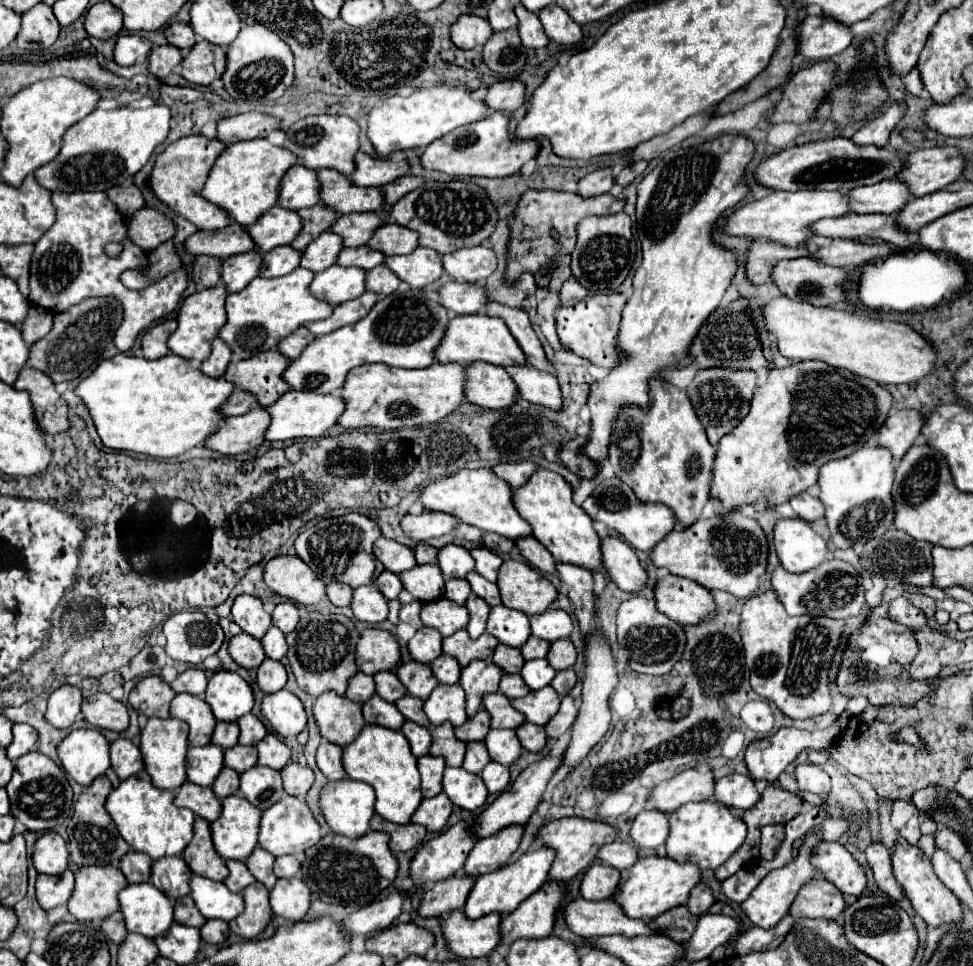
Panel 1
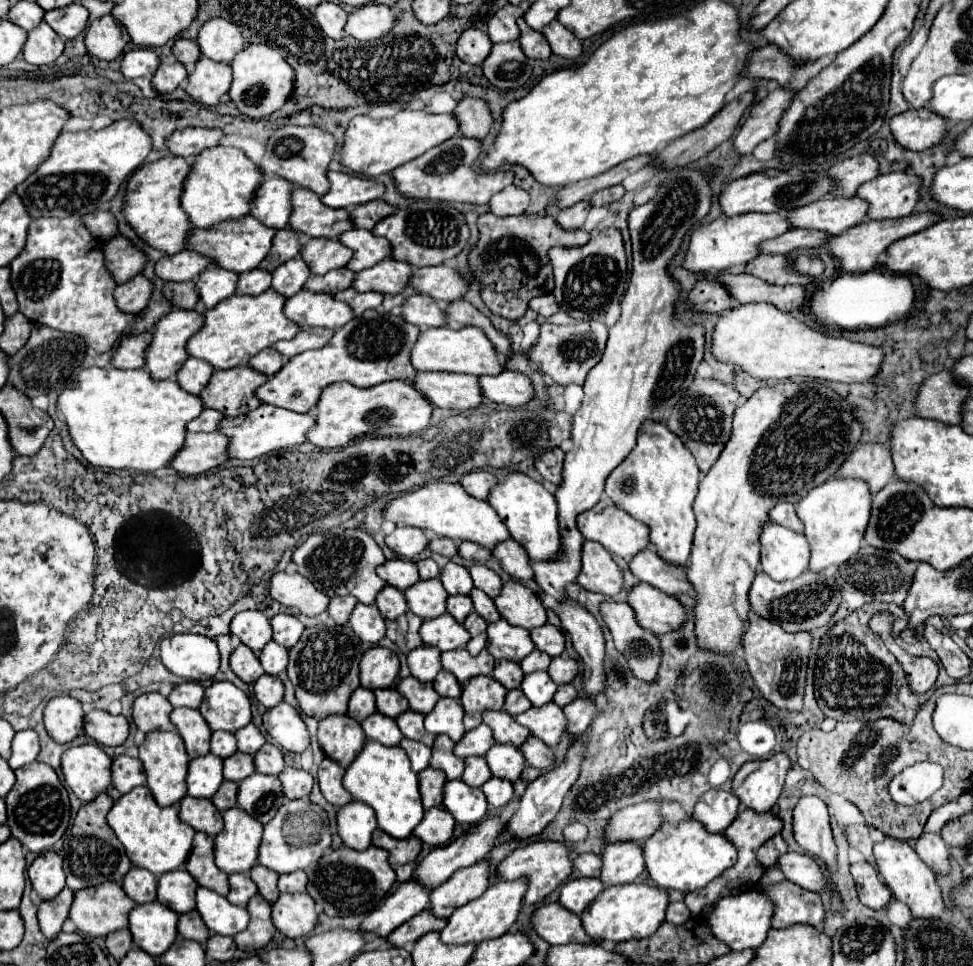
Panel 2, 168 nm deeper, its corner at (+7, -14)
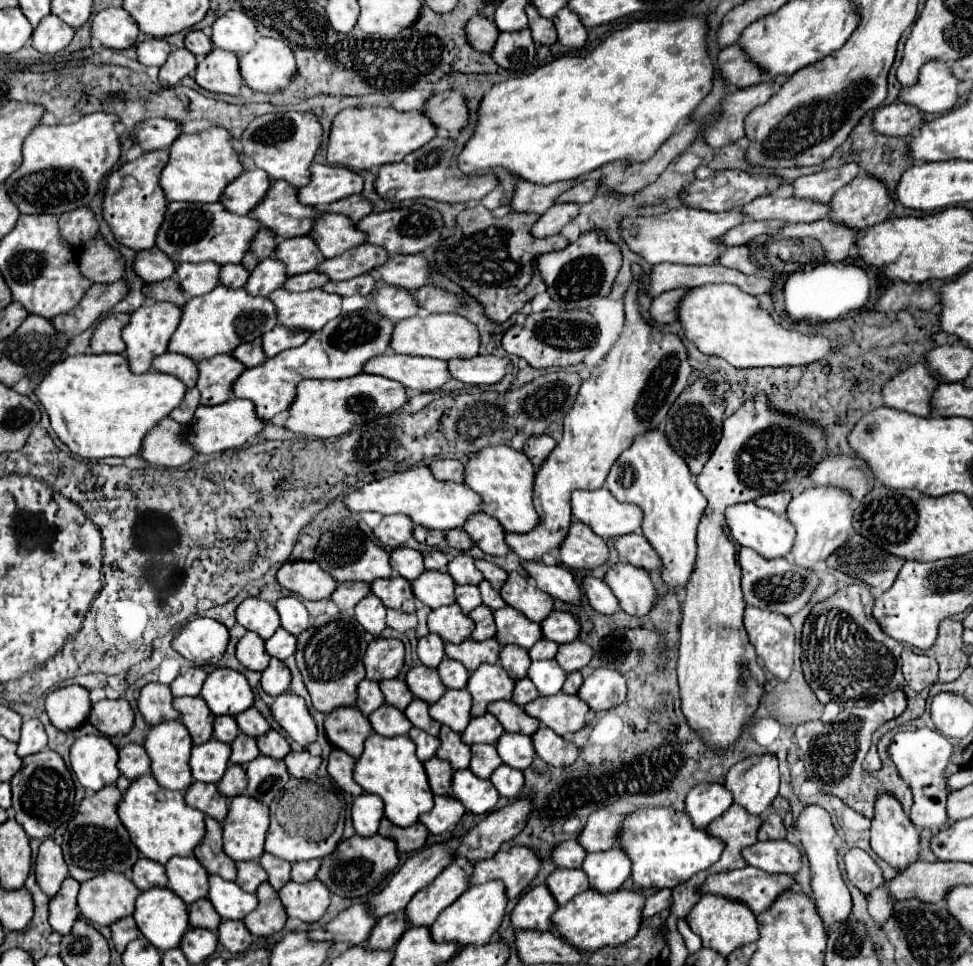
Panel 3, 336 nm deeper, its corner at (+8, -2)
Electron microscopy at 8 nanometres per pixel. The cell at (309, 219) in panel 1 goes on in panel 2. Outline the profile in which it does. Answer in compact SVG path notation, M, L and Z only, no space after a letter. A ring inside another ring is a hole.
M286 228L286 230L278 230L276 236L274 236L274 244L272 244L272 250L270 254L266 256L266 260L262 260L260 268L264 270L274 270L278 268L280 264L296 258L302 250L302 242L300 242L300 236L298 232L294 232L292 228Z

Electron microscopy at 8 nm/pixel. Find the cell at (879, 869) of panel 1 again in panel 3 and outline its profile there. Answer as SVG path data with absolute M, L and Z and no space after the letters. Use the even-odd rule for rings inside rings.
M851 848L843 860L845 860L849 882L855 888L859 888L863 894L869 894L873 888L879 888L885 882L879 866L873 862L873 858L865 850Z

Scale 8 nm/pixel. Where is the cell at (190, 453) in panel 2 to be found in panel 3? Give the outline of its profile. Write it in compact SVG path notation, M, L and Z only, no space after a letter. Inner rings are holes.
M171 418L161 420L161 424L157 424L149 436L145 436L139 456L149 464L161 464L169 468L183 466L195 456L193 448L185 442L185 432L187 430Z

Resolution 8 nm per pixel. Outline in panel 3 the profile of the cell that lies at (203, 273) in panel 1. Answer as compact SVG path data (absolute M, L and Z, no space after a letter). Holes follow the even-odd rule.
M169 278L169 280L163 280L163 282L155 282L155 284L147 284L147 286L149 286L147 298L151 298L151 300L173 302L179 308L183 308L185 302L187 302L187 296L183 294L183 290L181 290L181 286L177 284L175 278Z

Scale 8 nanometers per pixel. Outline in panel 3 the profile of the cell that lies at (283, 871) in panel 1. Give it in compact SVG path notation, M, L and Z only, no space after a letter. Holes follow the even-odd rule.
M307 860L307 862L295 862L291 870L291 878L295 882L309 882L317 876L321 868L321 860Z

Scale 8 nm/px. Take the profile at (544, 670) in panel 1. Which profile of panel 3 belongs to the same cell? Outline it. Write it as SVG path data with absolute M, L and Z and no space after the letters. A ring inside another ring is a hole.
M541 660L533 662L529 668L529 680L537 686L537 690L545 696L561 692L561 686L565 682L565 672L557 664L557 660Z

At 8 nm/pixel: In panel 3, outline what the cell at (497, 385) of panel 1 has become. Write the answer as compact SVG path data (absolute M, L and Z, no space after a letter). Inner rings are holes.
M387 352L385 356L375 356L365 362L367 374L379 374L391 378L405 388L419 392L433 392L449 380L449 370L445 362L435 358L419 358L419 356L403 356Z

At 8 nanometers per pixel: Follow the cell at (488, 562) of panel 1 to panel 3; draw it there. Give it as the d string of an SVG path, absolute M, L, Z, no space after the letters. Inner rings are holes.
M475 560L475 566L483 572L485 580L489 580L491 586L493 586L495 590L499 590L499 588L505 584L505 580L507 580L507 572L501 570L499 566L495 566L495 564L487 562L487 560Z

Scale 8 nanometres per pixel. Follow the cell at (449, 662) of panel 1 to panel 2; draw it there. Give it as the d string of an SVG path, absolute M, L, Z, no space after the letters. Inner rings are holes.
M440 670L436 680L434 680L434 690L440 694L440 696L448 696L448 698L460 698L462 694L462 686L460 682L446 670Z

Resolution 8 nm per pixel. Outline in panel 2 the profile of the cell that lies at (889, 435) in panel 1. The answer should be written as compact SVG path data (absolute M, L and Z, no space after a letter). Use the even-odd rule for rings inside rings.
M860 444L838 470L840 476L862 478L870 484L872 494L882 490L894 478L894 462L886 444Z

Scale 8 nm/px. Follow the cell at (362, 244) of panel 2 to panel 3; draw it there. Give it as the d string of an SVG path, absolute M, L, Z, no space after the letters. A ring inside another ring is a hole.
M321 212L315 218L313 230L307 236L315 240L325 258L335 258L341 252L365 242L365 234L361 234L351 220L329 212Z

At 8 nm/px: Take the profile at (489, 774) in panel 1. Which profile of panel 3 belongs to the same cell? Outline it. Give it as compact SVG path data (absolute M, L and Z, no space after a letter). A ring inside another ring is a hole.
M501 764L493 774L491 774L491 782L493 786L497 786L499 794L501 796L507 796L507 798L517 798L523 790L523 784L525 784L525 776L521 770L517 768L511 768L507 764Z

